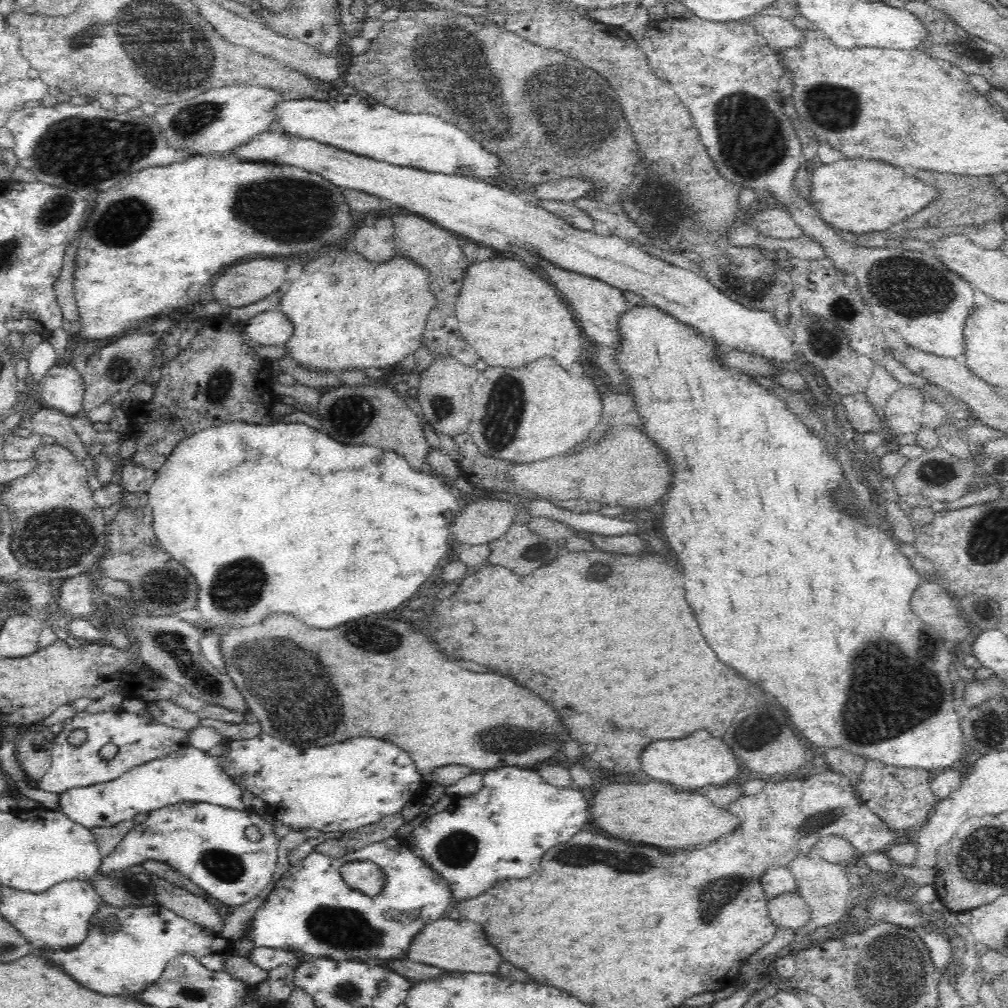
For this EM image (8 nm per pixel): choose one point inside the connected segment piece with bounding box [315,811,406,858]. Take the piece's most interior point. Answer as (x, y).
(350, 840)

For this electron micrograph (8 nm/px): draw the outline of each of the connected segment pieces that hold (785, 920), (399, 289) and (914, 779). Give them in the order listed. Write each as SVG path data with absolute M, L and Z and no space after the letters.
M797 890L777 894L767 903L769 917L776 926L798 930L811 919L811 908Z
M338 252L334 258L330 258L330 256L328 256L328 258L316 258L316 260L312 260L308 266L305 266L302 274L294 280L294 282L291 282L290 286L286 289L278 305L278 310L286 313L295 325L294 336L284 345L288 348L288 356L296 358L301 364L310 367L310 369L324 367L330 370L343 371L344 369L364 370L364 368L369 367L390 369L392 364L398 367L404 358L410 354L413 355L414 352L422 346L421 343L428 316L435 304L436 297L434 297L434 293L432 293L432 289L430 289L430 271L422 267L422 265L418 265L412 257L396 252L396 256L394 256L392 260L388 260L388 262L370 262L370 260L366 260L364 256L360 256L358 252Z
M866 758L863 774L856 784L860 798L892 829L902 832L906 828L918 829L928 820L941 798L932 789L937 770L920 767L890 766L874 758Z

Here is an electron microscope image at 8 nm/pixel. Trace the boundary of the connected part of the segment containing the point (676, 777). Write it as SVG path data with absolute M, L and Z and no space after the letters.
M706 730L694 732L694 736L688 736L684 740L666 740L658 744L650 744L644 752L644 770L648 776L670 782L680 788L701 788L703 786L718 786L735 782L734 778L740 772L739 758L734 756L730 746Z

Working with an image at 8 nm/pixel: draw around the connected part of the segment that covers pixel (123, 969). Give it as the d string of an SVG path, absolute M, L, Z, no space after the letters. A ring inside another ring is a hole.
M102 903L89 918L86 938L76 946L66 948L36 948L34 954L62 968L80 986L104 996L136 996L153 983L169 960L176 956L193 956L210 970L223 970L225 958L233 954L232 942L219 933L186 920L179 913L154 905L124 905ZM110 915L120 919L120 930L103 934L99 924Z

